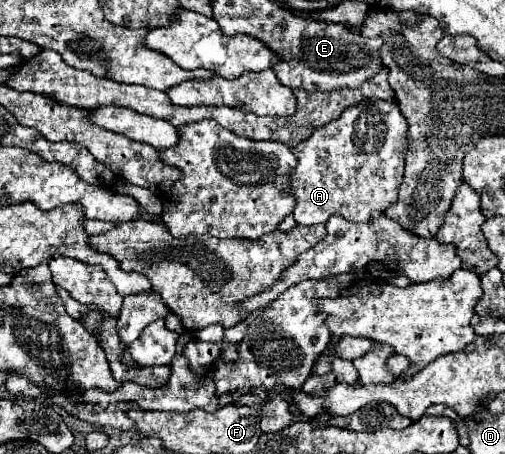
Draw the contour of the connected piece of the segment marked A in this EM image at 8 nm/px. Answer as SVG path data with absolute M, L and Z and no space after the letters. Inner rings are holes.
M365 99L353 107L347 107L341 113L341 119L315 129L307 141L295 145L291 151L297 157L297 165L289 175L289 185L295 195L293 215L299 225L325 225L331 215L341 215L343 219L355 223L367 223L371 221L373 211L385 211L397 199L405 169L407 121L399 111L397 99Z

